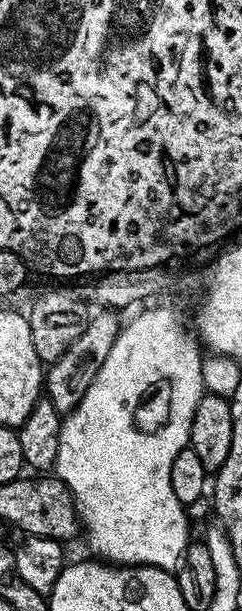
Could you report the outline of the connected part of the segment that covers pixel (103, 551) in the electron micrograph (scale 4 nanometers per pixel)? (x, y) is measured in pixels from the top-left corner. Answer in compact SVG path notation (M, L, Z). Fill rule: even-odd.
M150 308L147 312L139 314L135 320L130 320L121 325L116 342L112 342L112 350L108 350L108 358L104 358L104 362L98 367L98 373L96 378L92 378L92 386L88 386L88 394L84 394L84 398L80 398L80 402L74 407L73 412L69 413L62 421L62 429L60 430L60 450L56 450L56 462L53 466L53 471L56 473L57 479L61 480L66 485L66 489L70 491L70 495L74 497L74 507L78 509L80 513L80 524L84 529L84 536L86 532L86 540L90 543L90 548L95 557L101 558L103 561L109 562L115 566L145 566L148 568L164 568L167 570L177 569L182 556L186 552L186 546L191 539L190 536L190 524L186 521L187 509L183 504L178 501L176 494L172 494L172 482L170 481L170 475L172 474L172 462L176 462L176 454L180 454L180 450L184 450L190 443L190 431L192 430L192 418L196 414L196 406L200 402L200 398L204 395L204 389L202 387L202 362L204 359L203 353L198 353L200 349L199 343L192 335L191 329L182 325L182 320L173 312L170 308Z

